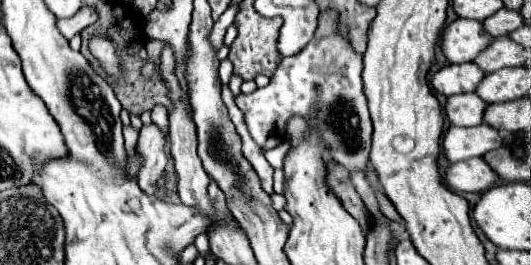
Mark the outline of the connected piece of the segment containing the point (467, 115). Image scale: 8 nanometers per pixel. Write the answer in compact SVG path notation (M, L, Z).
M455 94L447 98L443 112L453 126L477 126L485 108L487 104L477 94Z

